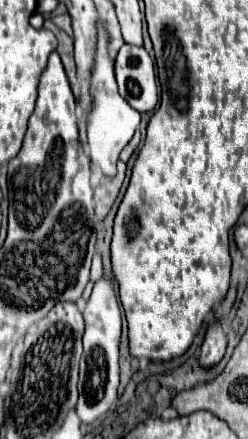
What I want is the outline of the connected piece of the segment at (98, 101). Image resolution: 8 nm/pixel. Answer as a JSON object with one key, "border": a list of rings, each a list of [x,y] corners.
{"border":[[[98,17],[98,43],[94,53],[94,67],[90,75],[90,97],[92,97],[92,109],[88,111],[88,147],[90,147],[90,161],[96,165],[102,175],[114,177],[116,175],[116,163],[120,151],[130,143],[134,131],[140,125],[140,113],[128,105],[124,97],[118,93],[116,77],[114,77],[114,59],[108,55],[110,35],[104,25],[104,21]]]}

